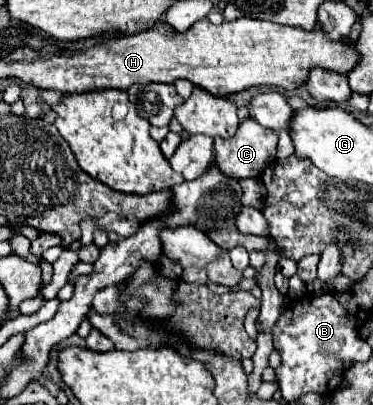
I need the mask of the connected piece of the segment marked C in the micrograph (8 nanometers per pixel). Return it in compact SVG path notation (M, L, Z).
M245 118L239 124L237 134L231 140L219 140L215 138L213 142L213 150L215 150L215 166L229 178L255 178L259 176L265 166L275 160L275 150L277 150L277 132L267 130L263 126L259 126L255 120Z

